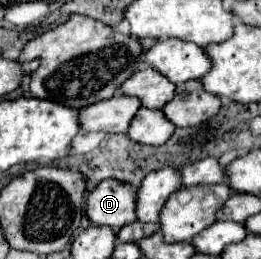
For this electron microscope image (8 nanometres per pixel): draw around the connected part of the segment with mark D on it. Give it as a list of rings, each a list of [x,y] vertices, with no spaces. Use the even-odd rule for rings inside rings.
[[[102,180],[86,200],[86,216],[94,226],[120,230],[134,222],[134,188],[118,180]]]

